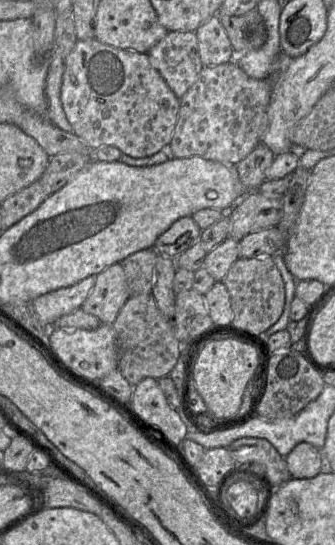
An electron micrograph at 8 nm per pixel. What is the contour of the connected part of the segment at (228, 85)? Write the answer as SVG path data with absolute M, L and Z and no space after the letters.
M236 60L202 68L195 83L180 98L178 120L167 151L174 158L200 157L235 167L260 143L268 127L268 107L273 83L271 77L254 79L248 76Z

